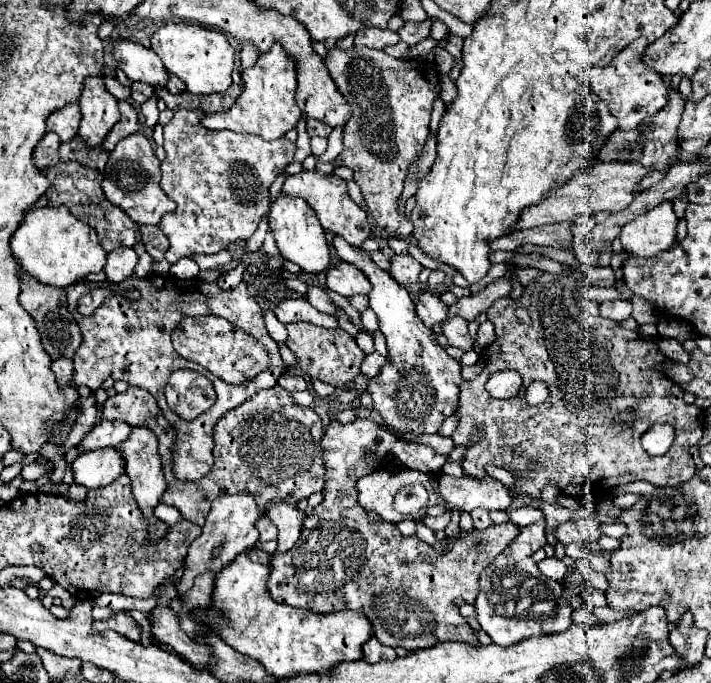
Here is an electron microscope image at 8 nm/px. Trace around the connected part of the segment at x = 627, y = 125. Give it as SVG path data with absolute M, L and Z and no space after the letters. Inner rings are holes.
M639 38L631 42L623 52L617 54L615 60L607 68L593 68L591 70L591 88L593 92L607 104L609 112L619 120L619 130L633 130L637 128L647 116L657 114L667 104L667 88L659 74L649 70L641 58L645 54L647 40Z

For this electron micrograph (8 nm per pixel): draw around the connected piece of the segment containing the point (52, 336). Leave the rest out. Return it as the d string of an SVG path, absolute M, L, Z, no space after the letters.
M25 272L21 276L21 280L23 280L23 290L21 290L19 302L33 316L33 320L37 322L37 330L39 330L41 344L43 344L45 352L51 356L51 360L55 360L55 358L73 358L75 350L81 344L81 332L79 332L79 326L77 326L75 318L67 310L65 290L47 286L43 282L37 282L31 274L25 274Z

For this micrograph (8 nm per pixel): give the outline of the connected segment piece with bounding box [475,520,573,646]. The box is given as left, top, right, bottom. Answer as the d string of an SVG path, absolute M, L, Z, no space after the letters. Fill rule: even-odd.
M539 520L523 528L523 532L481 574L481 592L475 602L477 620L499 646L513 646L515 642L537 634L559 634L571 626L573 608L563 598L563 586L543 576L531 558L533 552L545 544L545 520Z

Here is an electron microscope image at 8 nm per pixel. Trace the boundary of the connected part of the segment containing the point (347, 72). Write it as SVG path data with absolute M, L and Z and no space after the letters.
M333 46L325 56L325 66L345 96L353 114L343 128L343 152L339 160L353 170L353 180L361 188L369 216L391 236L407 238L413 232L407 216L399 214L399 196L409 164L423 152L429 136L431 104L439 96L439 76L425 60L399 60L383 50L353 46L341 50Z

